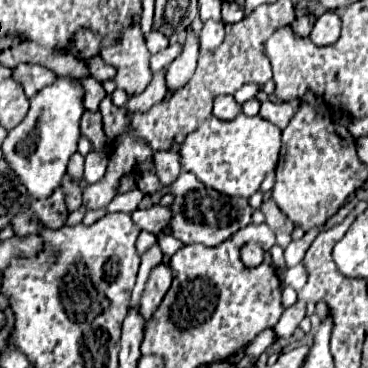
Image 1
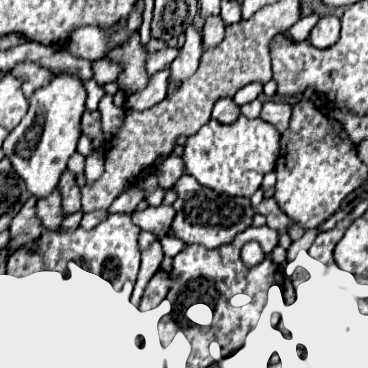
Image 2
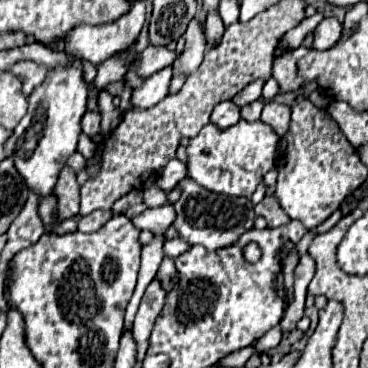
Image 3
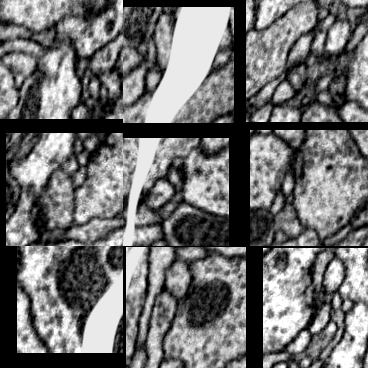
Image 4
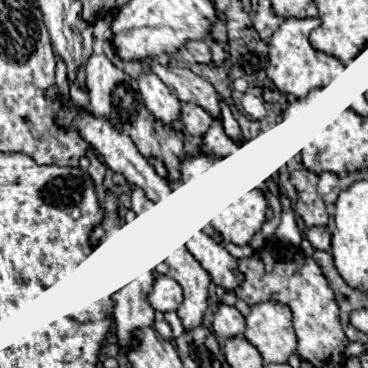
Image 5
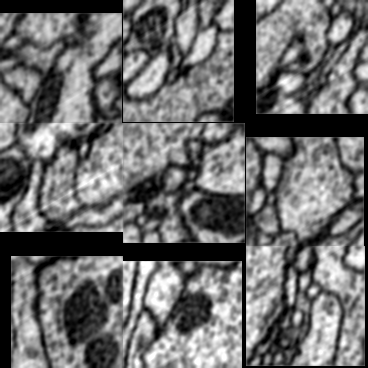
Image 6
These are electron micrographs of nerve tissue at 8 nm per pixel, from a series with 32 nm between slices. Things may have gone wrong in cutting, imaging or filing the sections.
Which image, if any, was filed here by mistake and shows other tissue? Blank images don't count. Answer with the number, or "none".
5

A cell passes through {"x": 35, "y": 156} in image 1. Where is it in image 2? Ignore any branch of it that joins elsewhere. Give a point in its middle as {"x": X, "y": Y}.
{"x": 38, "y": 149}

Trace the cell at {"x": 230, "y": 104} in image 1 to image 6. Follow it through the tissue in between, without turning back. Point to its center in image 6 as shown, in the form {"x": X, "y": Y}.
{"x": 220, "y": 127}

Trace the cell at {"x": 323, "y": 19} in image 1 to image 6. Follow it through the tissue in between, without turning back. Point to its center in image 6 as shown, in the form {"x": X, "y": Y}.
{"x": 342, "y": 28}

